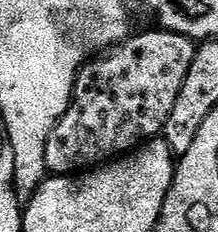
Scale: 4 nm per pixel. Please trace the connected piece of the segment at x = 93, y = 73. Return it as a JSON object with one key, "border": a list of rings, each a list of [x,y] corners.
{"border":[[[153,31],[142,32],[139,36],[131,34],[101,58],[82,65],[68,110],[60,122],[56,122],[44,150],[46,171],[50,176],[73,176],[89,172],[92,168],[125,156],[127,152],[133,152],[148,140],[162,136],[168,114],[172,114],[172,106],[176,106],[176,98],[180,98],[180,86],[184,86],[184,78],[188,78],[196,44],[175,32]]]}

